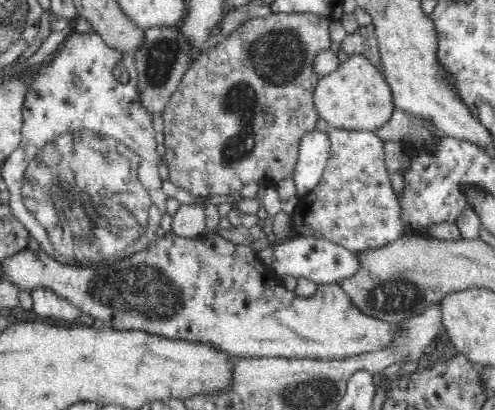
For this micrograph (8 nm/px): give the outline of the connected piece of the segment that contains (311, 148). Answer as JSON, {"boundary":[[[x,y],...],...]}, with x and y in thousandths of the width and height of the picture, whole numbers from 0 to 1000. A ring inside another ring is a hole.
{"boundary":[[[628,312],[606,339],[602,390],[590,424],[600,478],[620,476],[640,451],[669,373],[665,327]]]}

